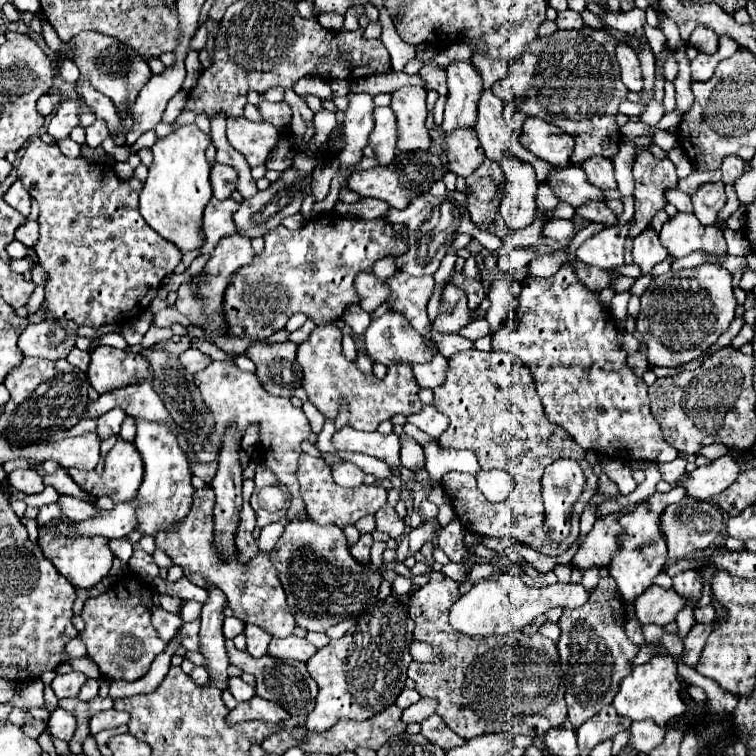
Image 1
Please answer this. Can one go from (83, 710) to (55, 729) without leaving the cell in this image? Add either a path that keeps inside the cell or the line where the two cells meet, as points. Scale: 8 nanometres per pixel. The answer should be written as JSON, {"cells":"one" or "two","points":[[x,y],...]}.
{"cells":"two","points":[[58,706],[61,709],[65,709],[65,711],[70,711],[76,719],[76,731],[68,744]]}

